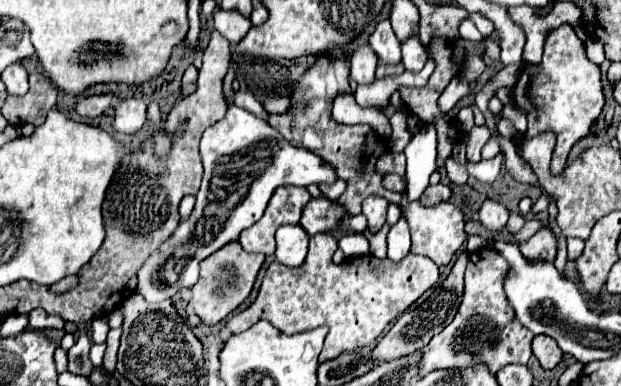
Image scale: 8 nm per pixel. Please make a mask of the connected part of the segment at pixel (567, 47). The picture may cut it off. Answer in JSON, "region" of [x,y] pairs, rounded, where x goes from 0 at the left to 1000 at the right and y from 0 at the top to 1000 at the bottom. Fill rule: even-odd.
{"region":[[[905,62],[882,83],[876,109],[876,145],[870,166],[844,166],[834,212],[824,228],[824,254],[850,301],[847,358],[873,342],[895,347],[895,383],[889,399],[886,446],[902,451],[911,435],[921,378],[950,347],[953,321],[973,280],[973,228],[966,171],[950,161],[944,119],[918,62]]]}

